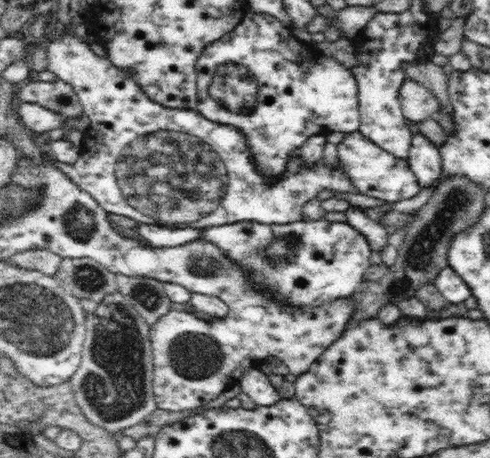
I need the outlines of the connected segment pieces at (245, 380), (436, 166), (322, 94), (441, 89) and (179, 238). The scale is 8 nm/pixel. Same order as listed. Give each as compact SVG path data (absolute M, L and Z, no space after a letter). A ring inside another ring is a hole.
M257 364L246 369L238 378L238 383L258 407L272 406L281 399L278 390L270 383L268 374L261 372Z
M422 133L413 134L409 154L407 164L416 175L420 188L437 184L442 170L439 147Z
M246 10L244 18L231 33L204 48L195 69L200 98L197 112L207 120L234 126L244 133L256 171L260 171L264 177L280 176L286 170L290 158L311 136L333 132L346 134L360 129L357 81L352 69L335 61L332 56L315 51L312 45L298 41L288 27L269 14Z
M430 61L423 64L404 64L404 73L407 80L412 80L420 85L424 85L436 96L442 108L443 113L448 113L451 118L454 118L452 103L448 97L448 80L447 75L440 65L436 65Z
M140 224L136 228L138 236L144 240L148 246L154 248L168 248L172 246L182 246L198 238L205 232L204 229L191 228L190 226L160 227L150 226L150 224Z

